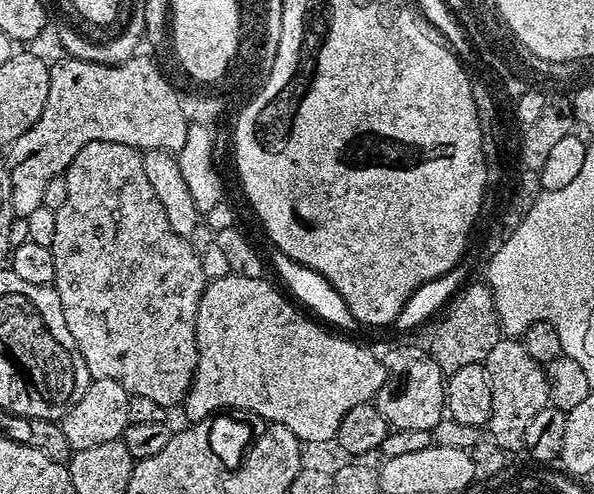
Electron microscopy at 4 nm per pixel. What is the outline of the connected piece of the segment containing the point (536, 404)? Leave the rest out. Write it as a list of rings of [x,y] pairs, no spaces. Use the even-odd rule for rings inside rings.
[[[501,338],[493,350],[489,350],[485,361],[487,377],[491,380],[491,397],[493,410],[489,422],[485,425],[490,439],[497,442],[508,454],[524,451],[525,430],[529,422],[541,411],[548,407],[547,403],[547,374],[544,365],[538,364],[525,350],[522,339]]]

